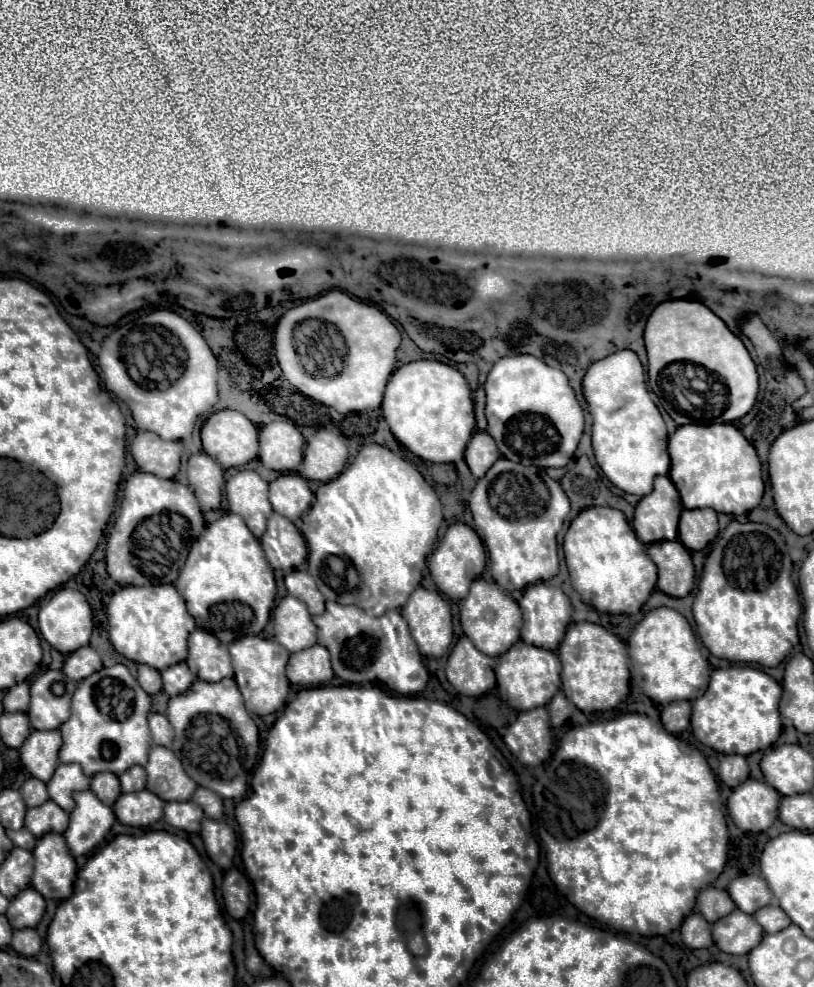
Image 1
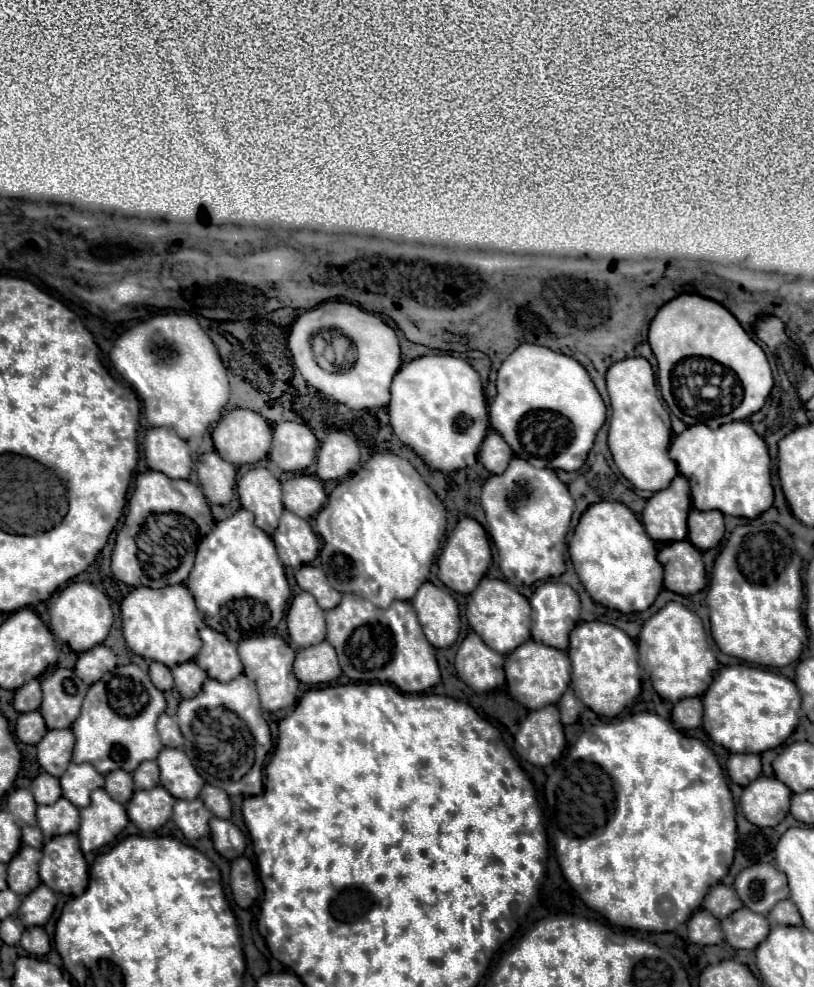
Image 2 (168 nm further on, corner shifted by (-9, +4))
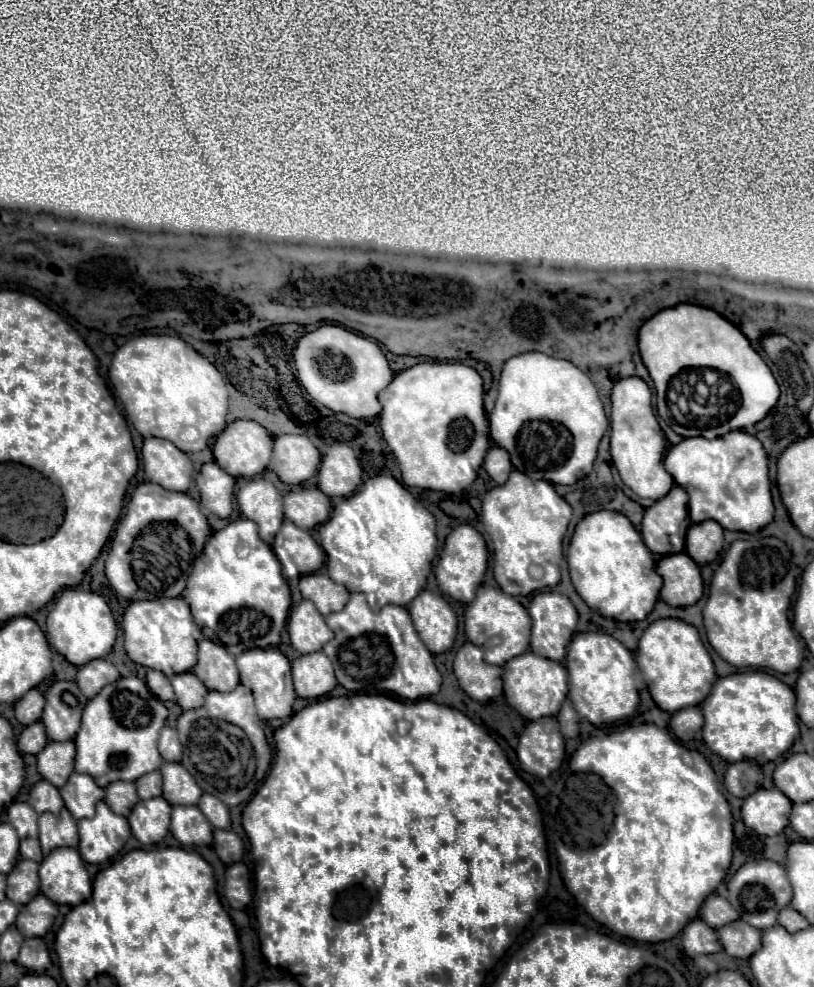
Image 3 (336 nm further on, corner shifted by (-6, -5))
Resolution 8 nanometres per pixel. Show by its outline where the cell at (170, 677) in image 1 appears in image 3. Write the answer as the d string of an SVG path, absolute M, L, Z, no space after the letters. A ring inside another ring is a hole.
M183 672L171 678L171 684L175 688L175 696L177 696L177 704L183 710L193 710L203 706L205 696L207 696L207 688L205 684L193 674L193 672Z

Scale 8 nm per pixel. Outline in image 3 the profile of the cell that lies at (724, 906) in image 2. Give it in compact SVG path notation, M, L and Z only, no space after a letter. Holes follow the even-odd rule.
M711 894L701 906L701 920L713 928L721 928L737 920L737 910L733 910L733 906L723 896Z

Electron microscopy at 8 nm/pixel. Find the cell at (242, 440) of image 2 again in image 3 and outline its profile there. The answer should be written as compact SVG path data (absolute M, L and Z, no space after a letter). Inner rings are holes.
M235 420L231 422L215 440L213 444L213 456L215 456L215 462L231 476L239 478L239 476L245 476L245 478L251 478L251 476L257 476L261 474L269 460L271 460L271 452L273 452L273 436L257 422L253 420Z

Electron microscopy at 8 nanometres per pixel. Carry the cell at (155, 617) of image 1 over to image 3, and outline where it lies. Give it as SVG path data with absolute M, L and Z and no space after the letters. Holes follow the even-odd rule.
M181 596L133 602L123 614L121 628L129 658L141 666L163 672L167 678L189 672L197 662L197 638L201 630L193 622L189 604Z

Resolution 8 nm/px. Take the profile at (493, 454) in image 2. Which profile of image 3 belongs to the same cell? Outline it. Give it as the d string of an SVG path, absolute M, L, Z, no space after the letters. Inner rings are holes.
M493 446L489 450L489 454L485 456L485 462L483 462L483 468L487 470L487 474L497 482L497 484L505 484L513 466L511 466L511 460L509 460L509 452L499 448L499 446Z

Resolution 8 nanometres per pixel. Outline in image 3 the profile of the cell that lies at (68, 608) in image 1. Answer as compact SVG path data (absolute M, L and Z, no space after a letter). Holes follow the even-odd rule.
M67 588L57 596L55 606L47 616L47 640L73 666L83 666L91 660L105 658L111 652L115 638L117 638L117 624L103 596L91 590L73 590L73 588Z

